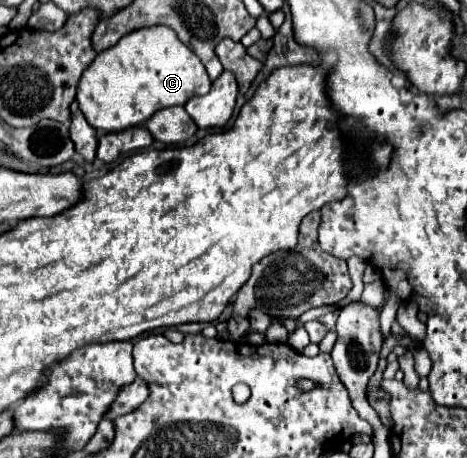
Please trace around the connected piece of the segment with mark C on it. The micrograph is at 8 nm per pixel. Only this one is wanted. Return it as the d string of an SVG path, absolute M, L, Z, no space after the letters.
M147 26L123 36L115 48L99 52L77 84L77 102L95 130L119 132L145 124L157 110L185 106L193 96L205 96L211 80L203 62L167 26Z

